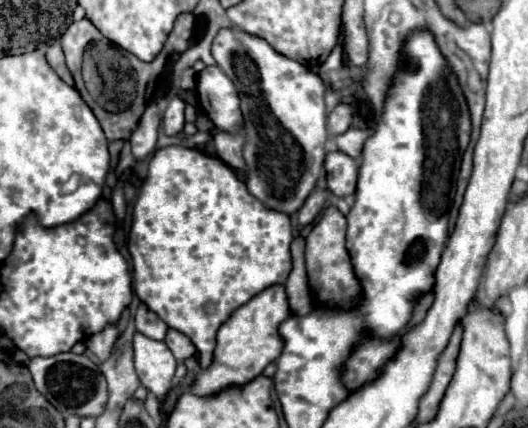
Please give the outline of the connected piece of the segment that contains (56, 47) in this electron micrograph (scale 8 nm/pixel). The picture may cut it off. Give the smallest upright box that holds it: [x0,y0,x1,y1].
[47,42,75,86]

